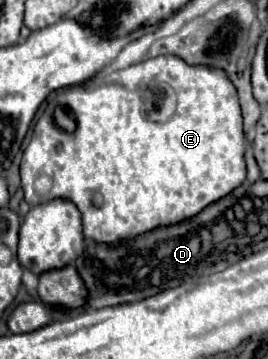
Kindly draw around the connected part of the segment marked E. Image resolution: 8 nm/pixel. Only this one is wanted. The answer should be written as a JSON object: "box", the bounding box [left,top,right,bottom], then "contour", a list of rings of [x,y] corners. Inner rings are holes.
{"box":[20,56,246,244],"contour":[[[158,56],[124,70],[116,70],[94,84],[64,88],[48,102],[34,126],[32,140],[22,156],[20,178],[24,198],[30,204],[40,204],[50,198],[72,200],[82,212],[84,236],[96,242],[116,244],[124,238],[132,238],[132,234],[180,222],[180,218],[198,214],[208,206],[208,202],[230,194],[246,180],[242,110],[236,88],[224,70],[204,64],[188,66],[176,56]],[[150,80],[168,82],[176,90],[178,106],[174,116],[166,122],[150,122],[140,114],[140,96]],[[42,174],[52,178],[52,188],[46,198],[38,198],[34,190],[34,180]]]}

